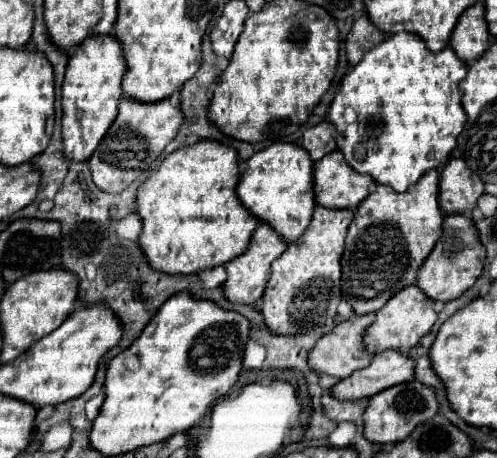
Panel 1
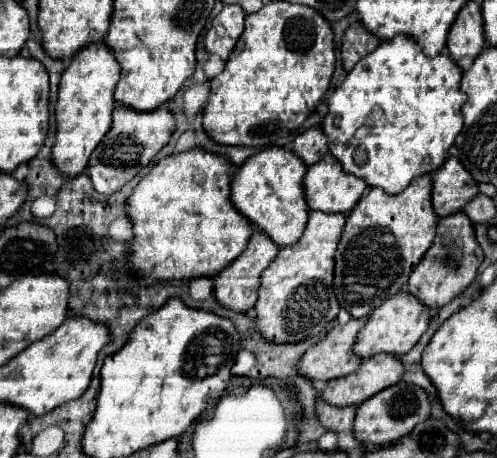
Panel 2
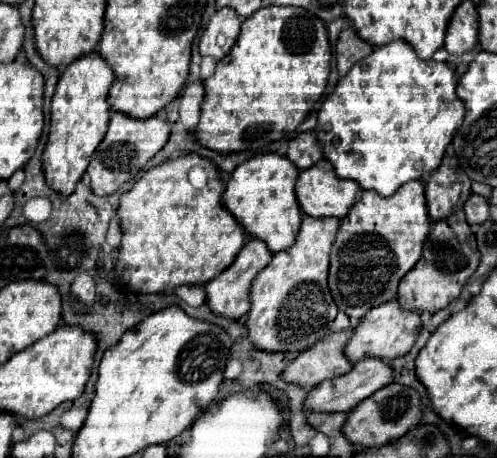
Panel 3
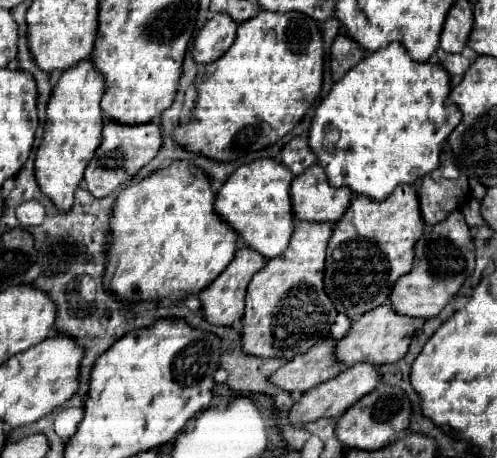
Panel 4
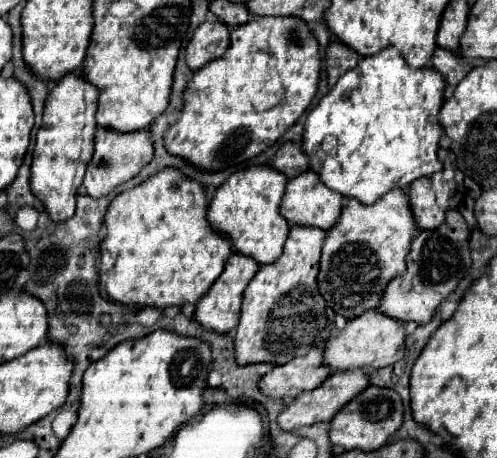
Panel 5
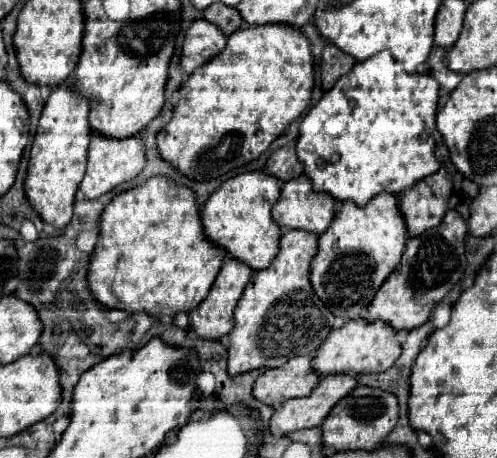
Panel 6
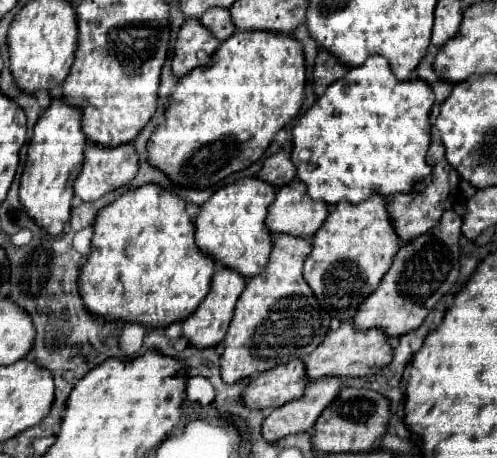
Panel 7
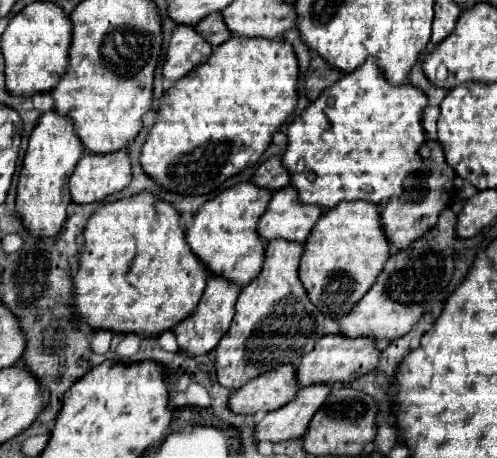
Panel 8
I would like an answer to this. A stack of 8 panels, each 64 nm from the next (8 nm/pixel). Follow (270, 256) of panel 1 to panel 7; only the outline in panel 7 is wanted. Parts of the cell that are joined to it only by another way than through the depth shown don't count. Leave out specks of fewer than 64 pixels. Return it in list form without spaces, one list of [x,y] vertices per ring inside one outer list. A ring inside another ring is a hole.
[[[220,266],[216,268],[214,276],[212,276],[212,286],[210,286],[210,292],[208,296],[202,300],[202,304],[196,308],[196,312],[192,312],[186,320],[184,320],[184,328],[182,328],[182,336],[188,338],[188,342],[192,346],[216,346],[224,340],[226,332],[228,332],[228,326],[230,326],[230,320],[232,320],[232,314],[234,314],[234,304],[238,300],[238,296],[242,294],[246,286],[246,280],[240,272],[232,272],[232,268],[228,266]]]

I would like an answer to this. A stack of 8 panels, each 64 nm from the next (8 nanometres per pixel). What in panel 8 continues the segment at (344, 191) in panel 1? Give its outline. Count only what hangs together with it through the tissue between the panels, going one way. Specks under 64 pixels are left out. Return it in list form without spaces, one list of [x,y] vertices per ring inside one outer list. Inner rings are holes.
[[[286,186],[274,192],[268,210],[260,218],[258,232],[266,240],[286,238],[306,242],[320,216],[322,216],[320,206],[300,202],[296,188]]]

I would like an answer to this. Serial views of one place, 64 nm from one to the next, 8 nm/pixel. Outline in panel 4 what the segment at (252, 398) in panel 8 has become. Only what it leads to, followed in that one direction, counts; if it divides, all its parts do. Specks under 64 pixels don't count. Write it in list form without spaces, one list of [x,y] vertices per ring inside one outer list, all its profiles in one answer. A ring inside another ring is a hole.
[[[334,338],[314,344],[306,354],[294,356],[290,362],[278,368],[270,382],[294,396],[300,396],[320,382],[336,378],[344,370],[342,362],[336,358],[336,344],[338,340]]]

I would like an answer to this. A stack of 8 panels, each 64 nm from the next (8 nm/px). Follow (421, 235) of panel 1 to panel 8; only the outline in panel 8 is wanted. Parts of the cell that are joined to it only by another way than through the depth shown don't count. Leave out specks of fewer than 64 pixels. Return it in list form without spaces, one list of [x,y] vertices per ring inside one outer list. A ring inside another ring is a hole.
[[[366,200],[356,204],[340,202],[336,208],[326,210],[316,228],[312,228],[300,262],[300,280],[316,308],[330,318],[340,320],[374,286],[390,258],[390,248],[392,244],[384,232],[378,204]]]

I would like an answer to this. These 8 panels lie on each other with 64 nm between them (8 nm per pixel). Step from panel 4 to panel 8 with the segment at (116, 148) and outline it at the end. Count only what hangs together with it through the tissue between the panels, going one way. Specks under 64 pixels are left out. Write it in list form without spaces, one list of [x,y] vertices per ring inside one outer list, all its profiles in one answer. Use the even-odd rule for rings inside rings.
[[[120,150],[108,156],[88,152],[70,176],[70,194],[78,204],[90,204],[126,188],[132,180],[130,152]]]

